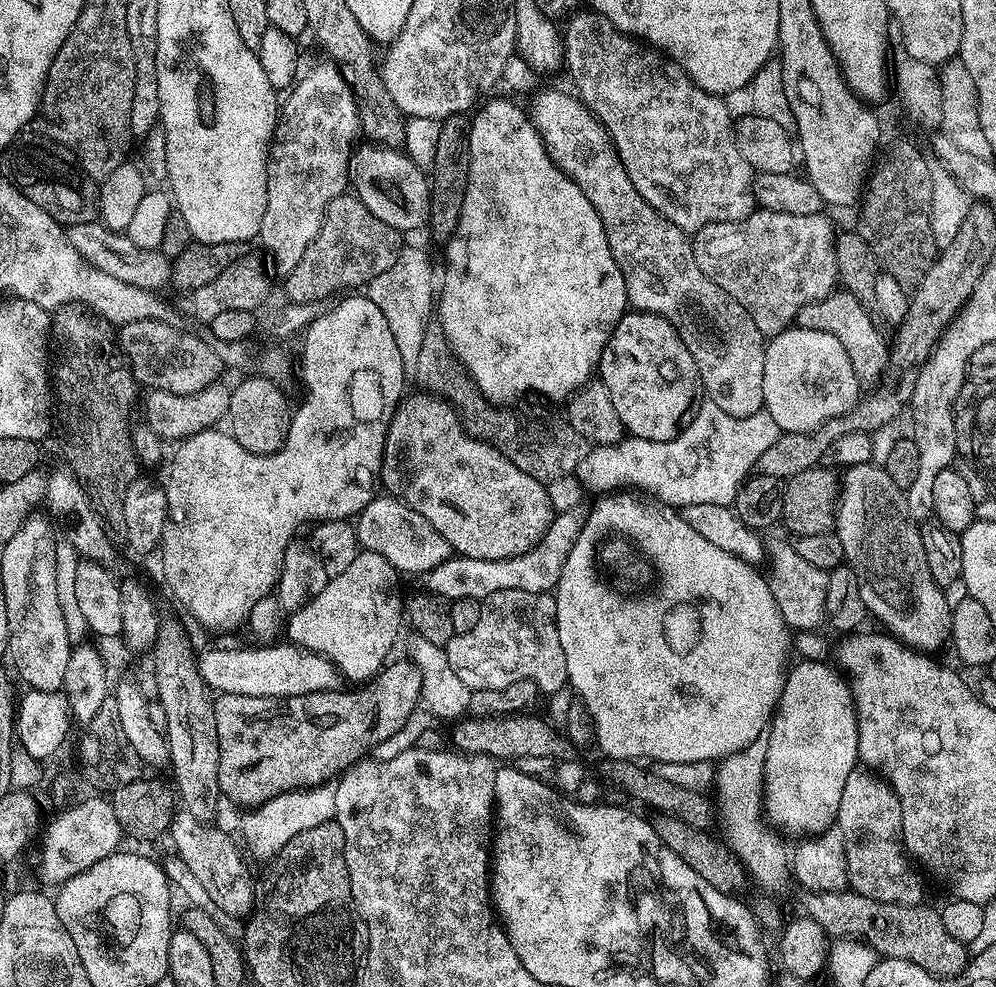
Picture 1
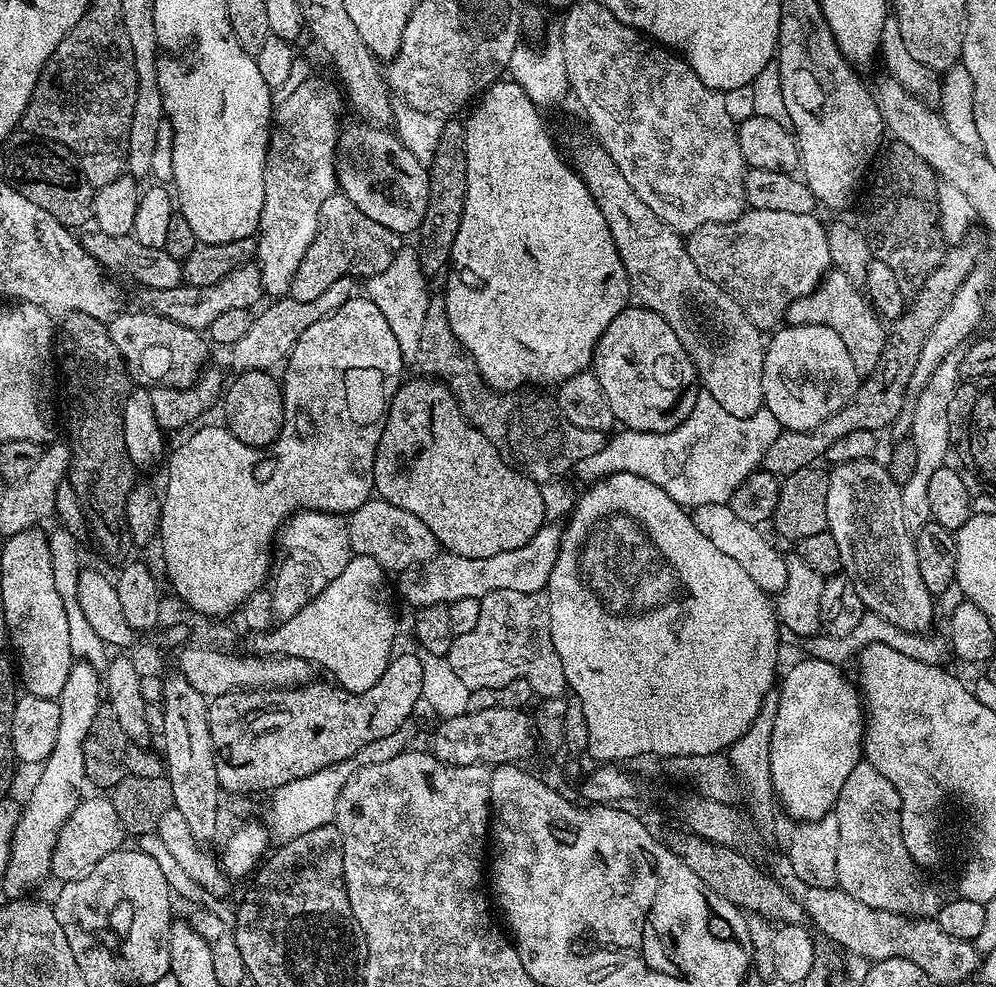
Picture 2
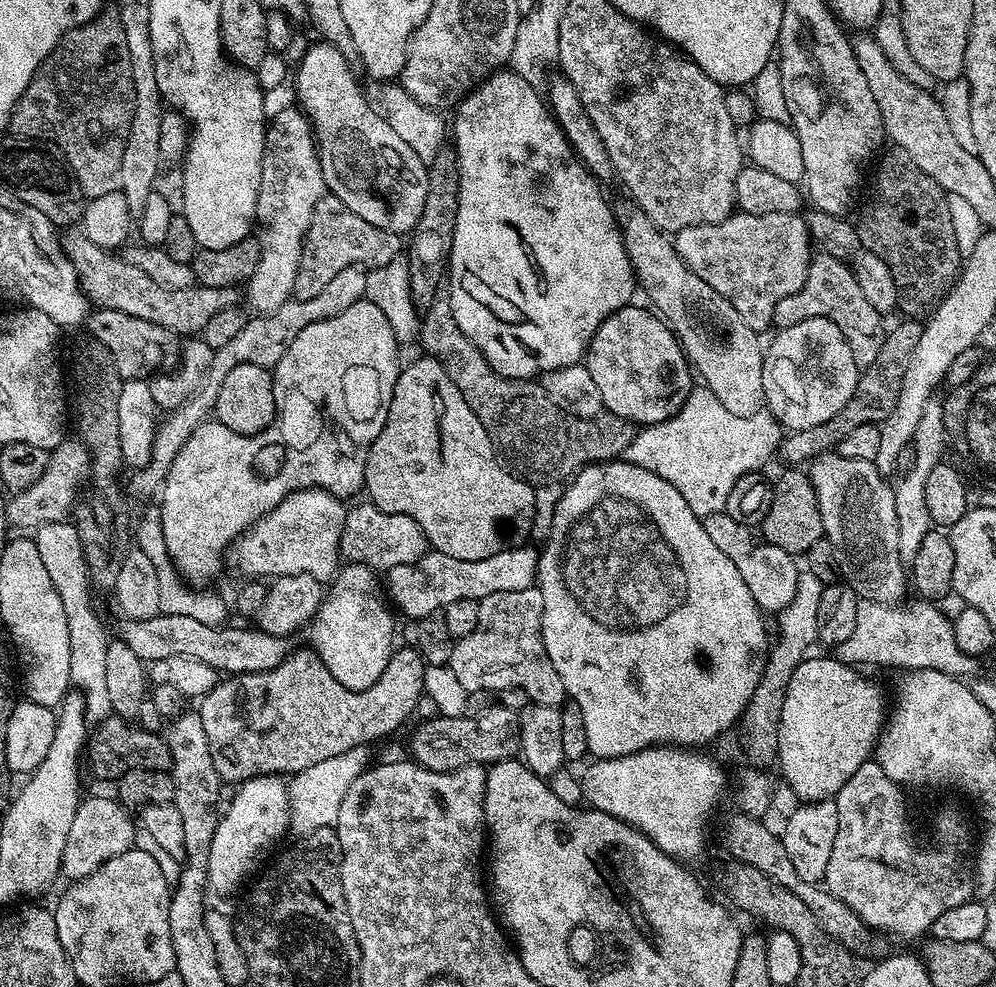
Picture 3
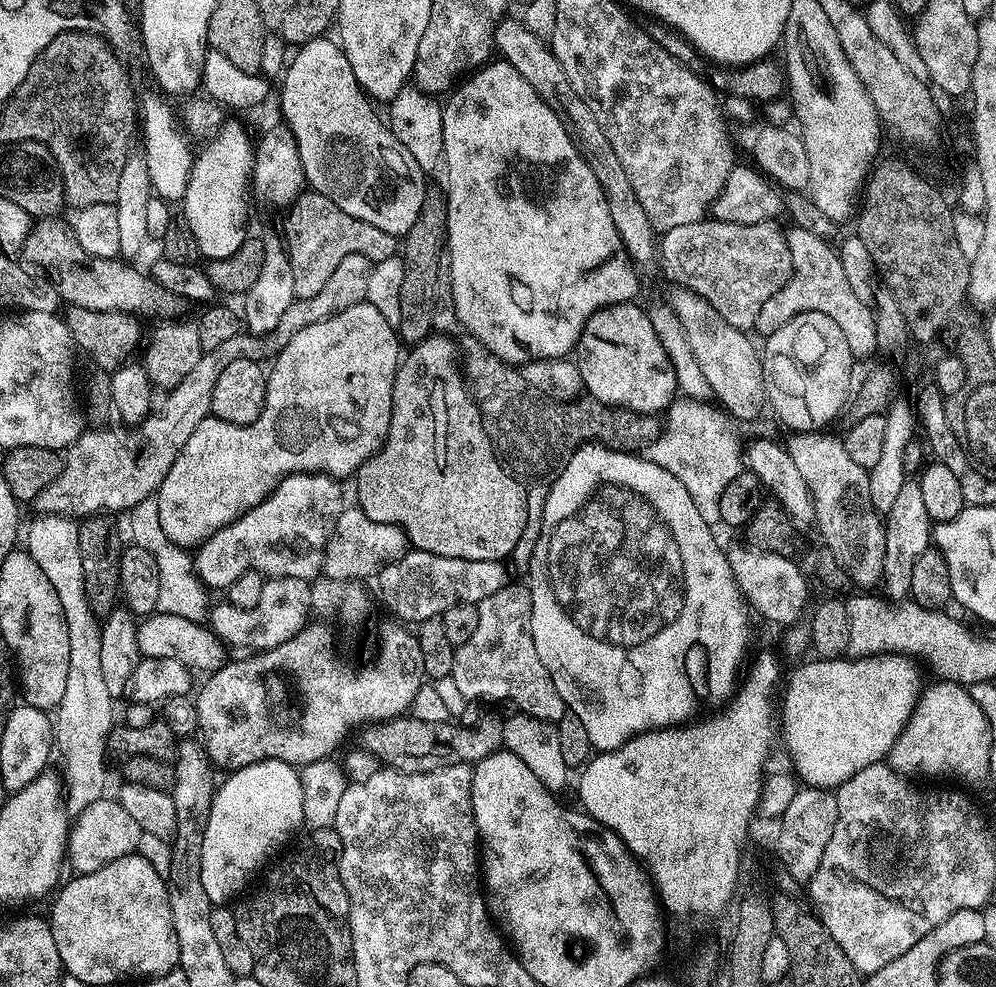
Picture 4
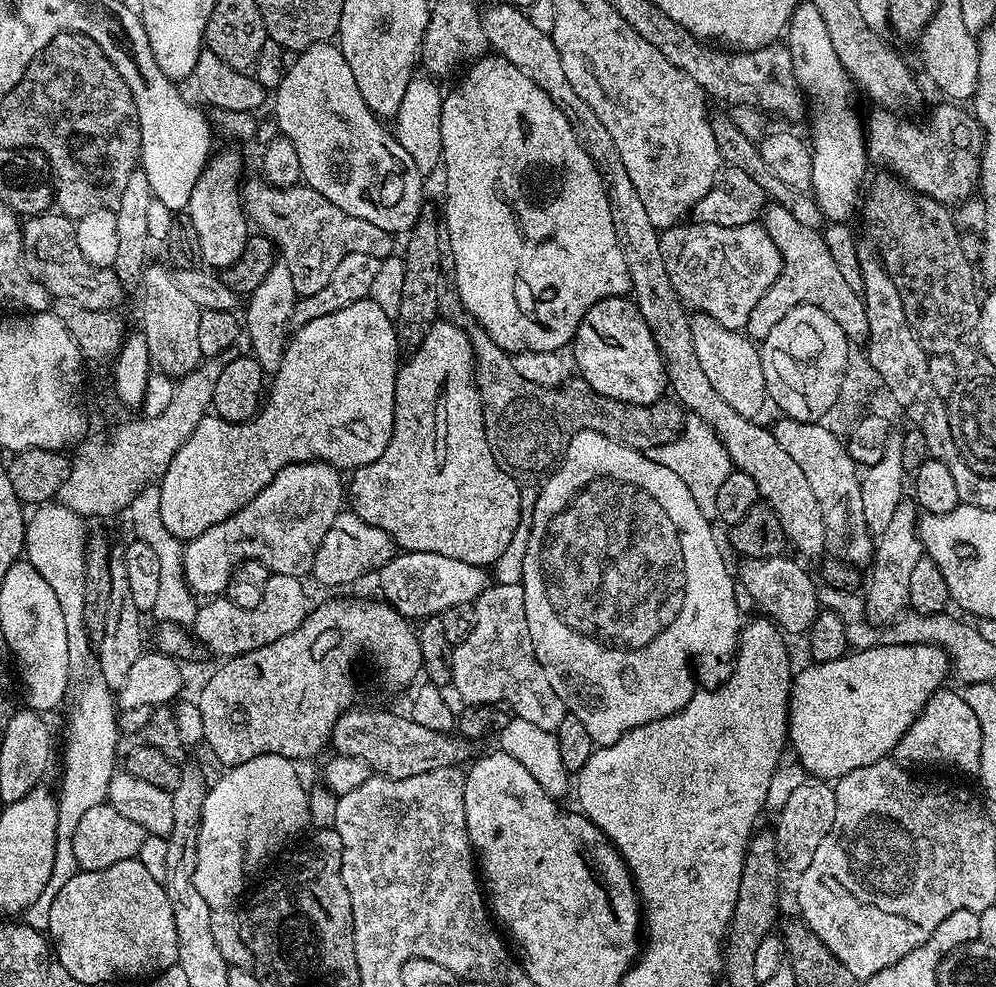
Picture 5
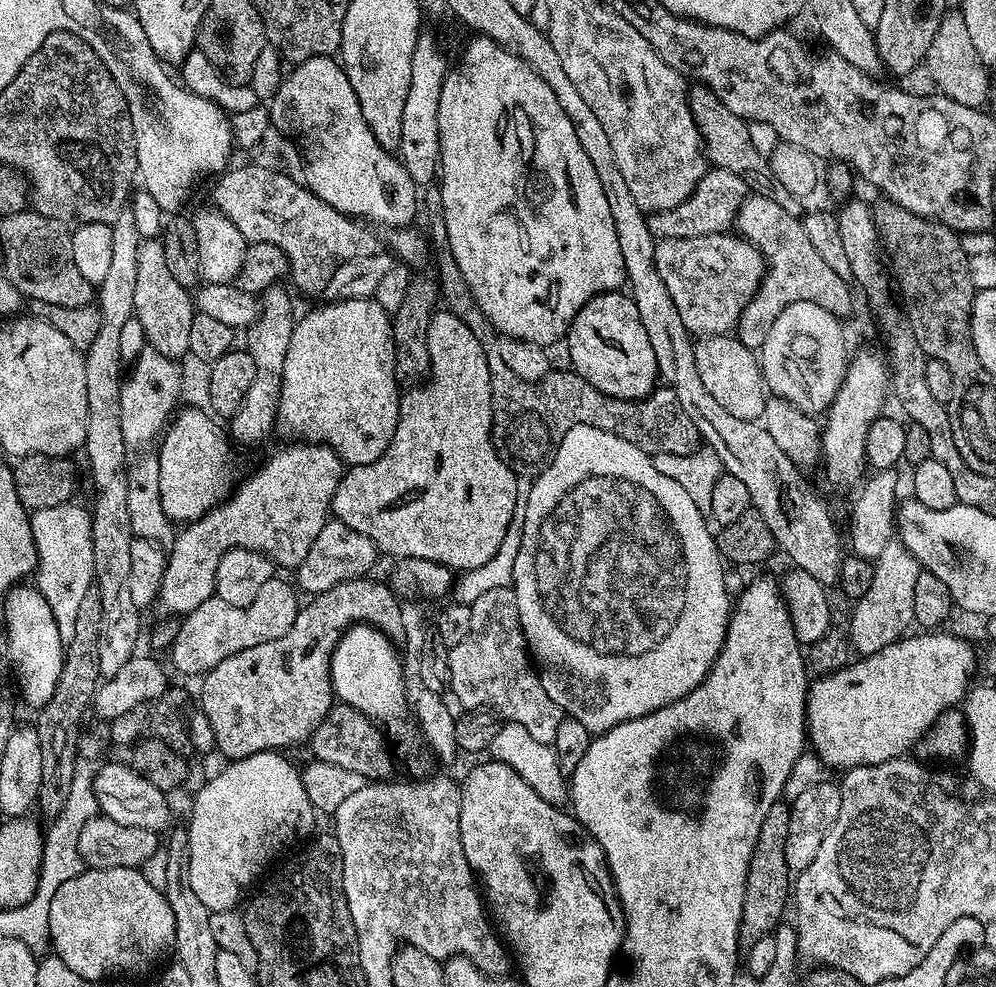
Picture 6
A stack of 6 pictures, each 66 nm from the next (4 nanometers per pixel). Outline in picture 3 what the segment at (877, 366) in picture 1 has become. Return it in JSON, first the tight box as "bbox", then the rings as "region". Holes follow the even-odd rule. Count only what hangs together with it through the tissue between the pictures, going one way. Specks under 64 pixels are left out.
{"bbox":[772,254,886,368],"region":[[[827,254],[813,255],[812,265],[808,268],[808,277],[802,290],[790,294],[790,298],[782,298],[782,302],[774,306],[772,322],[777,329],[789,328],[815,316],[834,322],[834,326],[842,330],[842,338],[846,338],[857,368],[868,368],[874,362],[874,358],[878,358],[878,350],[882,350],[882,342],[886,335],[885,317],[862,294],[851,267],[845,261]]]}

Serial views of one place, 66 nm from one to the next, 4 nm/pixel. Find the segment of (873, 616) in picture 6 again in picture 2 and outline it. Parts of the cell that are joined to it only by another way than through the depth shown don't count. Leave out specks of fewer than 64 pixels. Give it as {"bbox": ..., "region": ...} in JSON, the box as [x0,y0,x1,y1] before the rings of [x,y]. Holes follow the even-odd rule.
{"bbox":[900,354,962,530],"region":[[[949,354],[946,359],[939,366],[936,367],[930,374],[930,378],[922,386],[922,390],[915,393],[914,403],[911,405],[912,416],[910,415],[910,439],[912,440],[915,449],[917,450],[917,468],[916,472],[911,475],[910,480],[906,481],[900,489],[902,494],[902,518],[906,522],[909,530],[918,530],[923,524],[931,521],[930,514],[930,493],[927,489],[930,487],[930,477],[934,474],[934,470],[945,467],[944,460],[950,456],[950,449],[952,448],[952,439],[950,438],[950,398],[954,398],[957,388],[962,383],[960,374],[960,362],[955,355]]]}

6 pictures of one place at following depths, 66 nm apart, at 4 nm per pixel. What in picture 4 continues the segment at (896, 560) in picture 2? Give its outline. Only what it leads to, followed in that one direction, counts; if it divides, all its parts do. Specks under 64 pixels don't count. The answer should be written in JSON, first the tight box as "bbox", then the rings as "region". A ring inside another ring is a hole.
{"bbox":[786,431,884,590],"region":[[[823,431],[798,432],[789,435],[786,447],[812,495],[814,521],[820,527],[823,547],[838,558],[838,566],[846,570],[857,589],[872,590],[884,579],[884,520],[872,501],[868,469],[851,460],[839,435],[824,435],[828,434]]]}

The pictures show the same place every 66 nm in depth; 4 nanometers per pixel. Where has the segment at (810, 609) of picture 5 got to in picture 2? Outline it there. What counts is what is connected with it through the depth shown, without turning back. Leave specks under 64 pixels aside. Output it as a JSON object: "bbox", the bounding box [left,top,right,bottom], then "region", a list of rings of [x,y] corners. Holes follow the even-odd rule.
{"bbox":[690,503,786,594],"region":[[[731,503],[698,506],[691,509],[690,515],[694,526],[698,526],[698,531],[705,538],[710,538],[710,542],[714,542],[714,546],[718,546],[718,550],[722,550],[722,554],[734,558],[734,562],[738,562],[738,566],[742,566],[742,570],[746,570],[746,574],[750,574],[750,578],[754,578],[754,582],[758,582],[758,586],[763,592],[779,594],[786,586],[785,555],[781,555],[779,550],[760,533],[763,531],[757,525],[742,522],[742,518],[738,518],[738,514],[734,514]]]}

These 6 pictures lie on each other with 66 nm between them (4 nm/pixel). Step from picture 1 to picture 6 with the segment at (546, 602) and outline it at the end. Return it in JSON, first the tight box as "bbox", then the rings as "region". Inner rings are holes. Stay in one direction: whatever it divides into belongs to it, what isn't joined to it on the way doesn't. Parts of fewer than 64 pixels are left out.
{"bbox":[448,586,566,745],"region":[[[511,586],[486,590],[471,606],[470,634],[448,650],[450,691],[458,694],[458,702],[465,710],[491,710],[507,723],[526,726],[537,742],[552,745],[554,734],[558,734],[558,722],[566,714],[546,694],[539,671],[530,659],[514,590]]]}

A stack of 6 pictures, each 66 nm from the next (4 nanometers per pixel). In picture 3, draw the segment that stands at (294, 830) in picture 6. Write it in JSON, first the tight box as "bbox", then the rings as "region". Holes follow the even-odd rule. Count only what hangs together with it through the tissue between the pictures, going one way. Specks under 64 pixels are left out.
{"bbox":[208,776,289,896],"region":[[[253,776],[252,779],[243,781],[239,785],[236,797],[228,804],[228,809],[223,809],[222,815],[216,821],[214,840],[210,842],[210,858],[208,859],[208,888],[211,891],[221,892],[228,896],[240,888],[240,883],[252,872],[256,859],[271,846],[275,840],[284,836],[284,831],[289,831],[288,822],[288,786],[279,776]]]}

